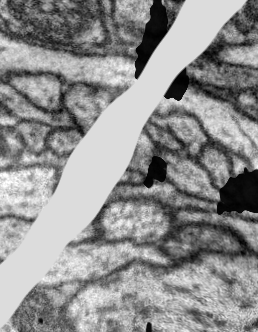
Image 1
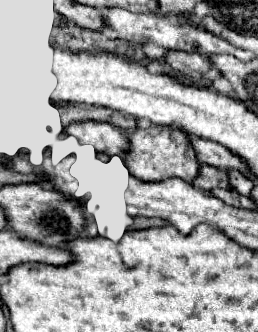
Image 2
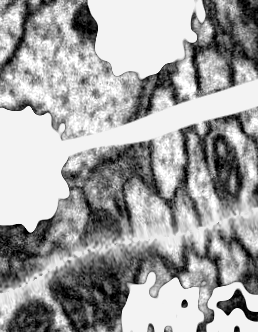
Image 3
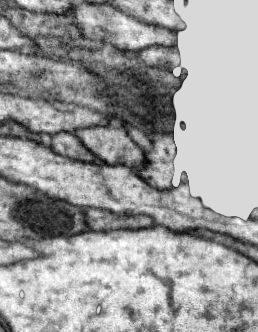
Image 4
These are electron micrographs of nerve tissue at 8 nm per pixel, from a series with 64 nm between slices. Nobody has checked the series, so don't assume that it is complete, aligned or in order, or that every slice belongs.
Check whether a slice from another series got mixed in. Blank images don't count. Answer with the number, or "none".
3

